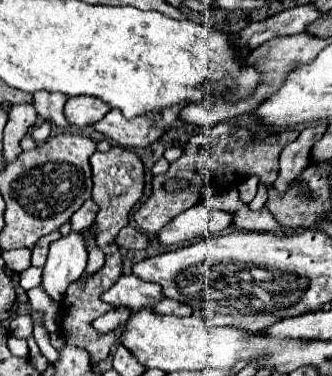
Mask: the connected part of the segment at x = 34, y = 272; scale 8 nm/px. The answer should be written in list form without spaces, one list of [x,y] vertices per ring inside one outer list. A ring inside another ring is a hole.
[[[29,267],[29,269],[25,269],[21,273],[21,287],[25,291],[29,291],[33,287],[39,287],[41,285],[41,273],[43,273],[41,267]]]

